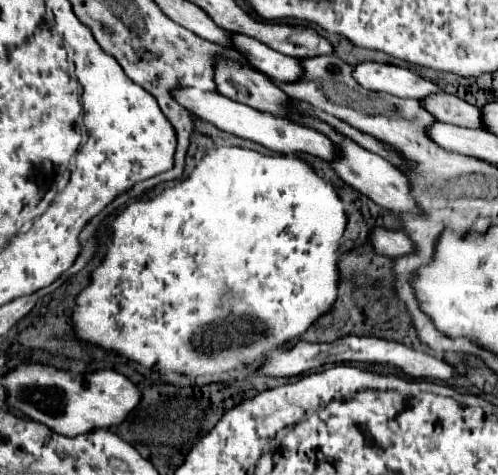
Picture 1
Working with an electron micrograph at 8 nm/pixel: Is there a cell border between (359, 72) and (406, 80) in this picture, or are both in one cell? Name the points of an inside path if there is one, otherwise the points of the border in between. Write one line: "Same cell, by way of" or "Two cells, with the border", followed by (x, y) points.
Same cell, by way of (382, 82)

